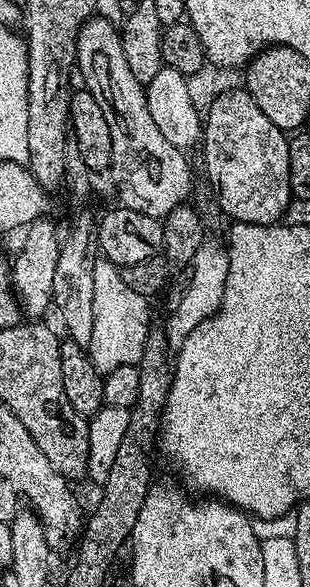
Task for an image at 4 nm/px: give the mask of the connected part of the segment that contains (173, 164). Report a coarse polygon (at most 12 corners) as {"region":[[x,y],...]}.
{"region":[[92,17],[77,75],[113,137],[118,202],[162,220],[191,195],[123,36]]}

